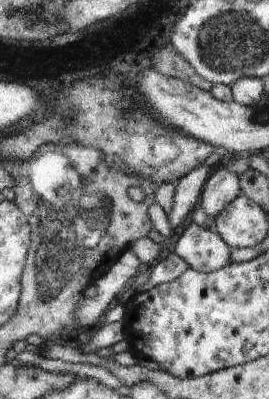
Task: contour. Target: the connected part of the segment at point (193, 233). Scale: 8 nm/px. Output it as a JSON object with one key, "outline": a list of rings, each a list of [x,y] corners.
{"outline":[[[191,224],[176,239],[173,253],[178,255],[188,268],[201,273],[211,273],[231,263],[230,250],[217,234]]]}

